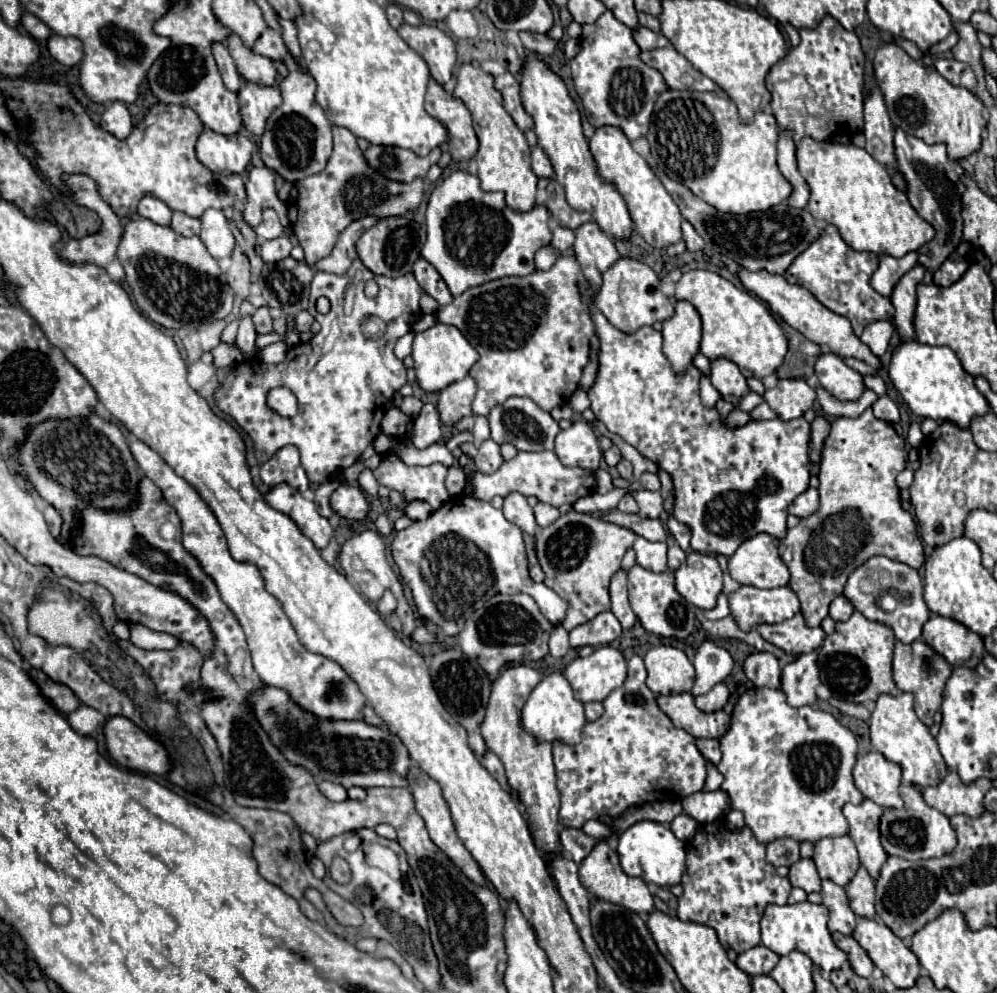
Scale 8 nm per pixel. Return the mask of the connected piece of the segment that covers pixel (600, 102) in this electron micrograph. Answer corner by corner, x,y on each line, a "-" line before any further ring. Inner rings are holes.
603,12
595,24
583,26
583,32
579,36
579,54
571,60
571,74
573,74
573,82
575,82
575,92
579,94
579,98
583,102
587,120
595,128
617,126
623,130
623,134
629,140
637,140
647,134
655,100
667,88
663,76
655,68
649,68
639,58
639,54
641,54
641,50
633,40
633,30
627,28
625,24
621,24
611,12

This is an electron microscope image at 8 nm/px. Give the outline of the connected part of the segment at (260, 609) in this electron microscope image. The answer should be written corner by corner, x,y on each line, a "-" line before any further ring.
135,440
129,448
139,470
163,490
165,500
169,500
169,504
177,510
183,522
183,546
193,552
197,560
201,560
205,572
213,576
221,592
221,600
239,620
253,658
253,668
259,678
265,684
285,688
293,696
293,700
301,704
301,708
309,708
309,712
317,712
317,716
329,716
331,720
359,720
361,708
365,706
365,696
361,694
357,684
337,662
305,650
295,634
293,624
283,614
279,600
265,590
259,568
253,564
241,564
231,558
225,538
219,538
221,526
209,506
197,494
197,490
191,488
183,478
179,478
147,444

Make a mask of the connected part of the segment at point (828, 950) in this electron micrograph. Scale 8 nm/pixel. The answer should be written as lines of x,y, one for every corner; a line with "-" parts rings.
801,902
801,904
785,904
785,906
769,906
761,918
761,944
773,950
779,956
785,956
793,950
799,950
811,958
811,962
825,972
841,968
845,960
845,952
841,952
833,940
831,932
827,930
827,918
829,912
823,904
811,904
811,902

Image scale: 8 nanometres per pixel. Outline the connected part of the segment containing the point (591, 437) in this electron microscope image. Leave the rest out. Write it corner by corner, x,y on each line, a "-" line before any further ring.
585,420
573,422
571,428
561,430
555,438
555,454
565,466
581,466
587,470
597,470
601,460
599,440

